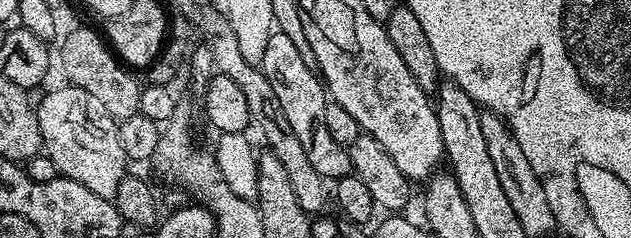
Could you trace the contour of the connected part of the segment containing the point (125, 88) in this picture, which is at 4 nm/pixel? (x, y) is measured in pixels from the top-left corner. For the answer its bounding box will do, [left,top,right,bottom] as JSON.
[57,28,141,119]

